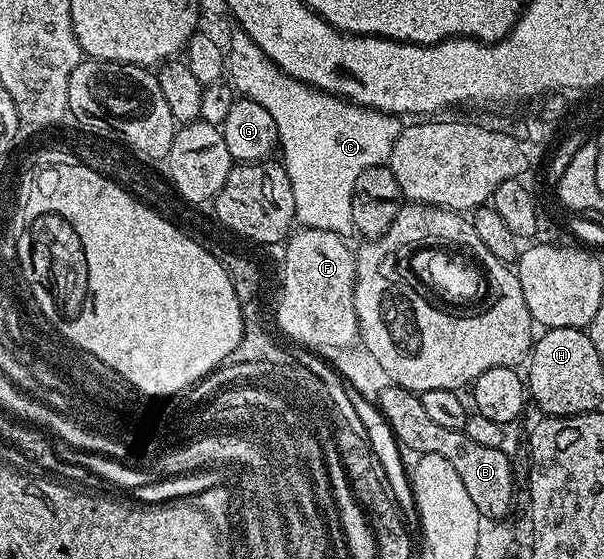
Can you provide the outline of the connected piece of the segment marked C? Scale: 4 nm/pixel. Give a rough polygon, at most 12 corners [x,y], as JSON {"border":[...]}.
{"border":[[235,30],[226,75],[277,126],[296,221],[346,237],[400,117],[285,74]]}

